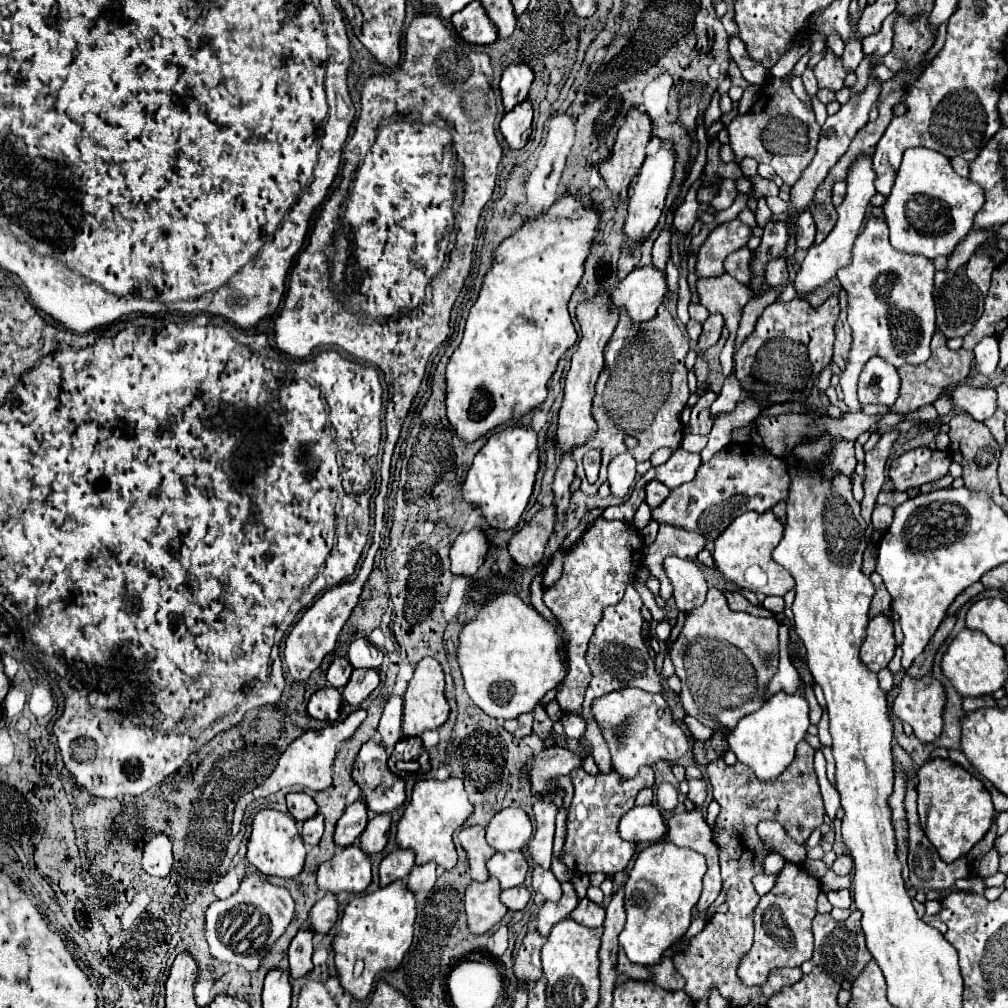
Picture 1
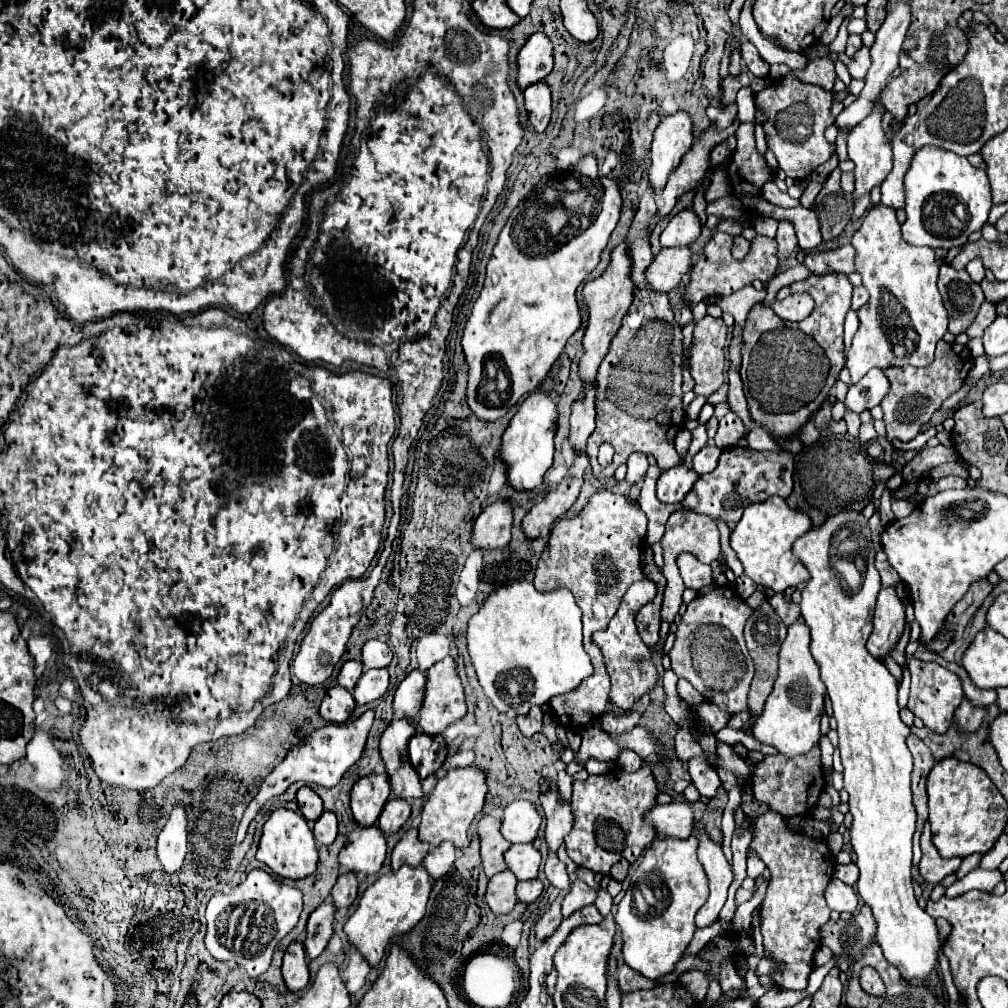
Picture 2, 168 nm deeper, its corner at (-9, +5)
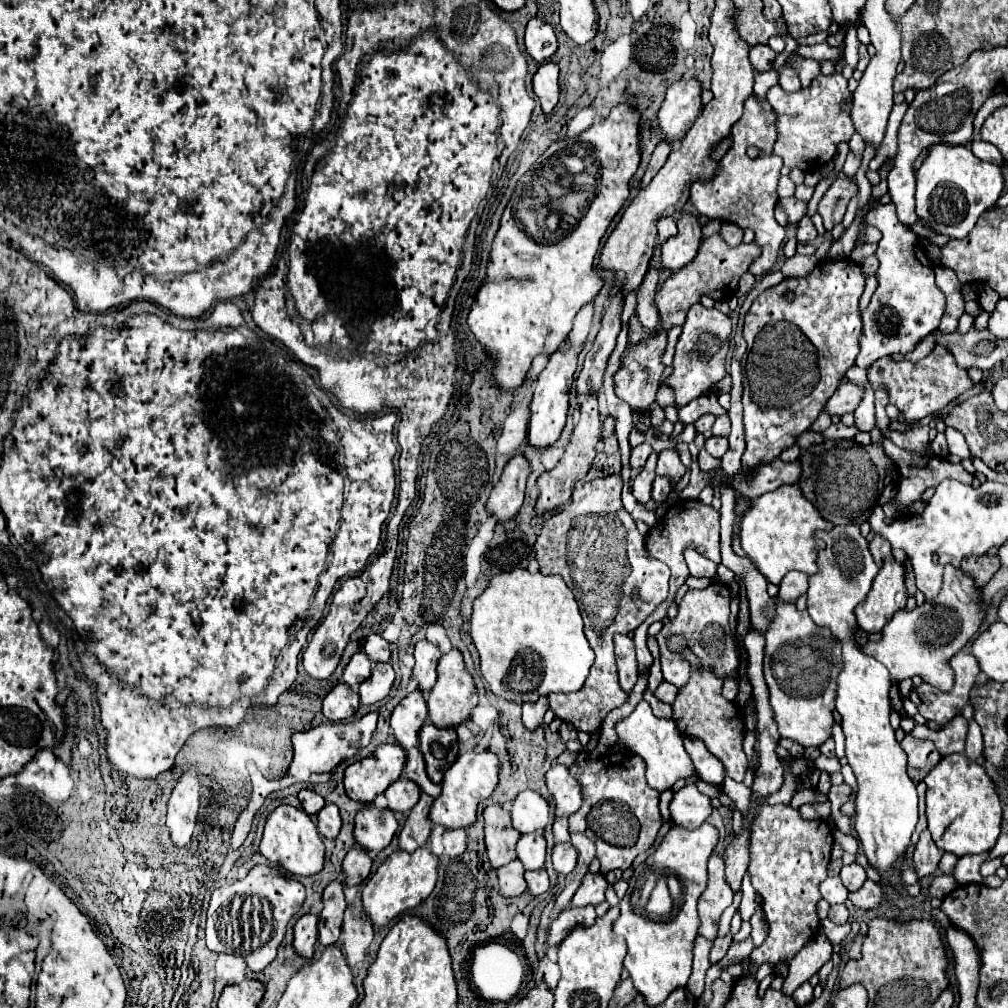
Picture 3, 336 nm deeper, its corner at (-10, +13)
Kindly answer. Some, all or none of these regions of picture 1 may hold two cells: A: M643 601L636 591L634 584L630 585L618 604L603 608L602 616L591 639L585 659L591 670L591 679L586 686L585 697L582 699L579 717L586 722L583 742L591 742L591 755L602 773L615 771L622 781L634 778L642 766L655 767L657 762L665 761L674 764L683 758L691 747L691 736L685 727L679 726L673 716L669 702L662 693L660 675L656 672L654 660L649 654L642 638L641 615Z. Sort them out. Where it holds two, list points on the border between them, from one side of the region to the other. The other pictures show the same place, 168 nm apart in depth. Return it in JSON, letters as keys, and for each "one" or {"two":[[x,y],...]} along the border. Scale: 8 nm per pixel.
{"A":{"two":[[661,693],[629,686],[608,691],[590,704],[592,717],[609,750],[613,770]]}}

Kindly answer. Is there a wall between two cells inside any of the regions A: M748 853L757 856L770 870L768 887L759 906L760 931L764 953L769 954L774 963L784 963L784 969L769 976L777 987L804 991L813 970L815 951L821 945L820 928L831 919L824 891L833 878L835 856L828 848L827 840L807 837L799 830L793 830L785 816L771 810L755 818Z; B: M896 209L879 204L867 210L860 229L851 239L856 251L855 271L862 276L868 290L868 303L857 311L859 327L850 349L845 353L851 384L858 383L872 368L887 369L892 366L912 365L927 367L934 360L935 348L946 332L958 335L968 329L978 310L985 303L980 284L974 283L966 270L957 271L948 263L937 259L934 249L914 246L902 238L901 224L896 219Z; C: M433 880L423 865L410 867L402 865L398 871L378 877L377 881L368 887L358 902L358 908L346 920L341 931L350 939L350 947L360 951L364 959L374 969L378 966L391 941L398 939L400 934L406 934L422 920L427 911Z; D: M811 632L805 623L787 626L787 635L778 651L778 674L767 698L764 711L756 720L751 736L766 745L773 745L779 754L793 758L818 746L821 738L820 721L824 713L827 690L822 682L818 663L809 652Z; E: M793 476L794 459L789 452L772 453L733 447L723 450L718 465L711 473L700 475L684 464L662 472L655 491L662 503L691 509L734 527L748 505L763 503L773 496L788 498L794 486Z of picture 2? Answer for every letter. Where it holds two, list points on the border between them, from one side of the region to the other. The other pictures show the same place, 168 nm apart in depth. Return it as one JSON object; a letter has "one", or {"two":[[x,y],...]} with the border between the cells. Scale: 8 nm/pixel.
{"A":"one","B":{"two":[[940,261],[936,287],[947,312],[948,330]]},"C":"one","D":"one","E":{"two":[[700,475],[685,494],[680,505]]}}

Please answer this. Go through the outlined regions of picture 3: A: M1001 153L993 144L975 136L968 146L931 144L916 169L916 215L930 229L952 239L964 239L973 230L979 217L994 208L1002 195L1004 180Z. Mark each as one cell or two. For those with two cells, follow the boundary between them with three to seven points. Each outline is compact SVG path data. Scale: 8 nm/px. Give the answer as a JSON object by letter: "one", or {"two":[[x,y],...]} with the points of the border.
{"A":{"two":[[969,145],[970,150],[976,156],[1002,167]]}}

